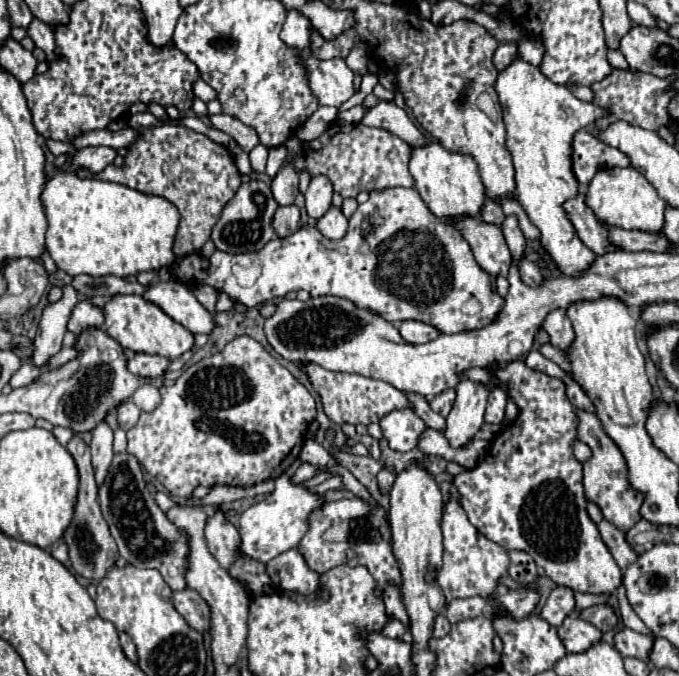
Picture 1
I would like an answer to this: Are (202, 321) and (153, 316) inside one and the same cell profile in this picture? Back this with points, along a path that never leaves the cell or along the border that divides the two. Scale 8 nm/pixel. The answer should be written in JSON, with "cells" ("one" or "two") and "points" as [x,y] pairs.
{"cells":"two","points":[[142,295],[144,300],[158,306],[172,320],[182,324],[184,328],[187,328],[195,335]]}

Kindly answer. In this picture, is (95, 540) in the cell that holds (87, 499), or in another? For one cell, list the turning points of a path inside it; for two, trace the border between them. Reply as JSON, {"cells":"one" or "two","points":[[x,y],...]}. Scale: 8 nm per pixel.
{"cells":"one","points":[[92,520]]}

